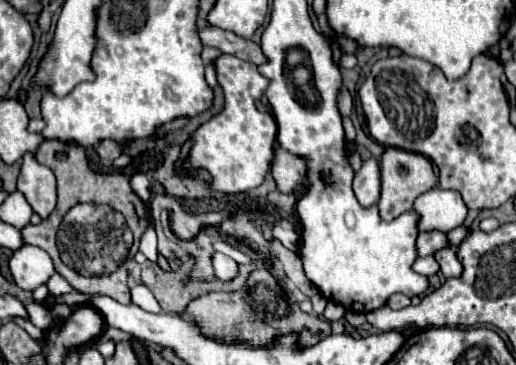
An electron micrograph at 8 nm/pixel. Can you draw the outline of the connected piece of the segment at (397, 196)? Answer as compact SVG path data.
M388 147L378 157L378 163L382 167L382 193L380 193L380 199L378 199L378 211L380 211L384 221L392 221L398 215L410 211L412 203L418 195L436 187L436 173L432 169L432 163L420 153Z

